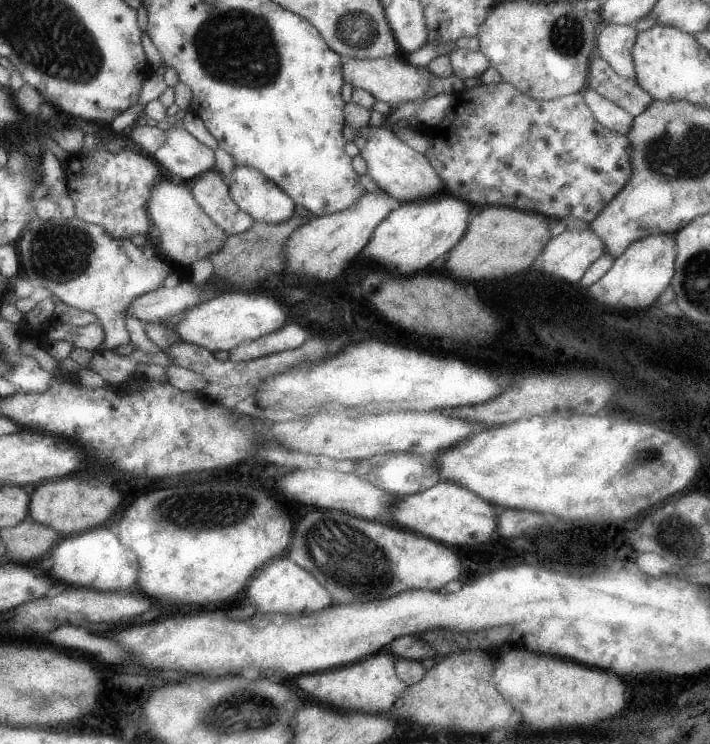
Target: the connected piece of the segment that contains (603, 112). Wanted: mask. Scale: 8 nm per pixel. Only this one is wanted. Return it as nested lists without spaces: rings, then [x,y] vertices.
[[[584,88],[581,94],[587,108],[593,114],[593,118],[601,126],[605,126],[609,132],[615,132],[615,134],[621,134],[623,136],[631,128],[633,116],[629,112],[625,112],[625,110],[619,108],[619,106],[613,104],[610,100],[599,96],[591,88]]]

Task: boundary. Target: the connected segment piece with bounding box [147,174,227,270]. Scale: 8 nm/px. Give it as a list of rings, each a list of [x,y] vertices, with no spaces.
[[[164,174],[157,184],[153,185],[147,200],[147,216],[151,226],[156,228],[161,250],[172,265],[186,270],[195,260],[209,258],[223,248],[226,234],[213,224],[213,221],[197,206],[189,185],[176,176]]]

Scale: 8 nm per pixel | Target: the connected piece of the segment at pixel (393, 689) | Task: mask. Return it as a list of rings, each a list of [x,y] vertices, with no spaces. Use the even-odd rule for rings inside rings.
[[[381,650],[355,664],[338,666],[323,672],[301,674],[301,676],[294,676],[294,679],[303,693],[313,696],[321,704],[325,702],[327,706],[333,708],[337,706],[339,710],[345,708],[342,711],[347,712],[389,714],[397,696],[401,696],[401,692],[407,686],[417,684],[417,681],[425,676],[425,671],[420,661],[394,658],[385,650]]]

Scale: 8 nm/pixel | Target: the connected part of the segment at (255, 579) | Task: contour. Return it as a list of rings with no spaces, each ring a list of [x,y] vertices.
[[[287,556],[274,558],[271,564],[265,564],[262,568],[263,572],[255,572],[244,590],[245,602],[255,606],[255,612],[306,615],[333,604],[325,588],[313,576],[309,576],[309,572],[287,560]]]

